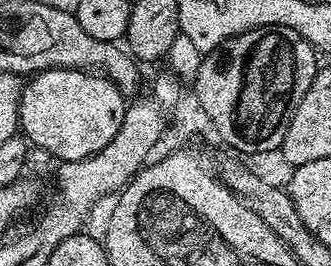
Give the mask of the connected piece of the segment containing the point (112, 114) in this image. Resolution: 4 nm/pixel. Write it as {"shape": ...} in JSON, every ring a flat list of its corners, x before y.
{"shape":[[47,69,45,73,37,73,32,81,23,86,20,94,20,129,33,146,45,149,57,157,57,162,77,161,93,157,114,135,118,135,118,127,122,127,126,108,125,94,107,77,96,71,82,69]]}

